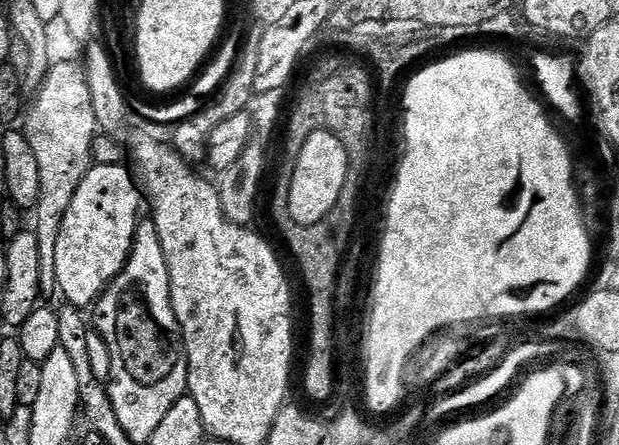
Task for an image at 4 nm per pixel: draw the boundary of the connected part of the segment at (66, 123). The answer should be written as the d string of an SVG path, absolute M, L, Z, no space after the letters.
M73 61L53 63L47 71L46 78L38 87L38 91L31 97L23 113L23 132L27 143L31 143L31 152L39 163L39 203L32 210L31 217L37 220L35 232L39 239L39 283L42 294L56 294L58 292L57 276L55 275L55 243L59 243L59 235L63 227L63 219L67 219L67 207L71 207L71 199L75 199L75 191L79 191L79 183L87 175L87 171L94 166L93 139L98 135L98 125L91 94L85 82L85 70Z

